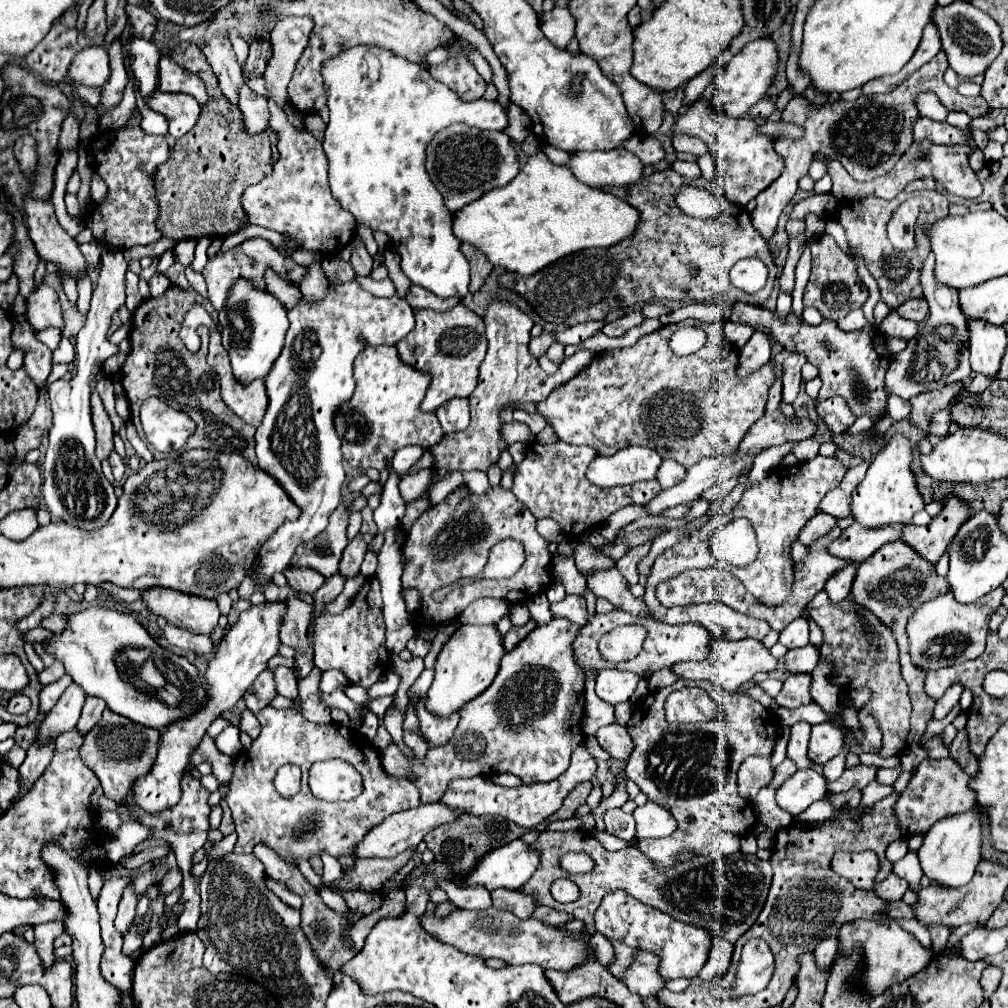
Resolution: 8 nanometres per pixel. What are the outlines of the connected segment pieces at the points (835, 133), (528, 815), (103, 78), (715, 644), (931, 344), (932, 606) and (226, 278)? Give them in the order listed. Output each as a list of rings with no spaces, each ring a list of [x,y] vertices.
[[[939,52],[933,60],[929,60],[925,66],[913,72],[907,80],[903,80],[895,90],[885,94],[859,96],[855,102],[839,100],[835,104],[823,104],[819,108],[809,108],[807,100],[799,100],[799,96],[793,98],[781,112],[781,122],[797,124],[805,132],[797,140],[791,140],[785,136],[773,138],[773,148],[783,158],[785,168],[781,176],[765,192],[761,192],[761,196],[757,196],[757,206],[751,212],[751,222],[761,232],[761,236],[765,240],[773,236],[779,214],[795,196],[797,182],[801,176],[807,174],[815,154],[825,154],[831,160],[839,160],[845,166],[845,170],[851,174],[851,178],[855,180],[869,182],[877,176],[887,174],[893,168],[893,164],[899,160],[901,152],[905,152],[905,148],[909,148],[909,144],[913,142],[911,128],[913,128],[913,120],[917,120],[919,116],[913,100],[919,92],[927,92],[927,90],[935,92],[947,110],[961,110],[969,114],[969,118],[985,116],[989,112],[989,104],[981,100],[981,96],[965,98],[957,90],[945,84],[943,74],[947,68],[949,68],[947,56],[945,52]]]
[[[583,742],[573,752],[571,766],[565,772],[565,776],[559,776],[553,782],[529,784],[529,786],[523,784],[519,788],[503,788],[499,784],[493,784],[493,780],[485,778],[485,776],[473,776],[473,778],[465,778],[465,780],[461,778],[461,780],[453,780],[453,784],[449,784],[445,796],[441,798],[441,804],[445,804],[447,808],[461,810],[471,816],[501,816],[523,828],[535,828],[537,824],[545,822],[547,816],[551,816],[553,812],[557,812],[561,808],[561,804],[571,788],[575,788],[577,784],[581,784],[585,780],[591,780],[595,770],[597,770],[597,762],[591,758],[591,754],[587,752],[585,742]]]
[[[89,46],[81,50],[67,72],[71,84],[103,86],[109,80],[109,58],[103,46]]]
[[[743,638],[743,640],[735,640],[735,642],[713,640],[709,644],[709,648],[711,648],[711,652],[705,660],[679,662],[679,664],[673,664],[671,670],[683,680],[707,680],[725,692],[735,692],[739,686],[749,682],[755,674],[773,672],[777,668],[777,660],[771,656],[771,652],[767,648],[763,648],[763,644],[759,640],[753,640],[753,638]]]
[[[933,254],[927,258],[925,268],[921,272],[923,292],[929,302],[929,318],[921,324],[921,332],[909,340],[907,348],[893,356],[893,368],[889,368],[887,384],[889,390],[903,400],[911,400],[913,396],[937,390],[953,382],[963,382],[969,378],[969,330],[967,320],[957,312],[957,290],[941,288],[941,284],[933,284]]]
[[[997,588],[993,592],[989,592],[987,596],[971,602],[971,604],[961,604],[957,600],[953,600],[953,596],[949,594],[941,594],[933,600],[929,600],[927,604],[919,606],[907,622],[907,638],[909,638],[909,656],[913,666],[921,668],[921,670],[939,670],[945,668],[949,664],[959,664],[959,662],[967,662],[967,660],[975,660],[977,656],[983,654],[985,650],[985,636],[989,632],[989,616],[1001,606],[1001,598],[1005,596],[1003,588]]]
[[[249,238],[245,242],[241,242],[239,246],[223,252],[219,250],[203,268],[203,274],[205,274],[205,280],[207,280],[207,290],[209,290],[209,300],[213,304],[213,308],[221,308],[221,304],[225,304],[225,292],[229,292],[229,284],[233,282],[233,276],[257,276],[257,280],[261,280],[261,288],[265,288],[265,280],[263,280],[263,274],[265,274],[265,268],[271,266],[275,272],[279,272],[287,282],[299,285],[301,278],[305,274],[305,268],[295,264],[291,258],[285,258],[281,256],[275,246],[265,240],[265,238]]]

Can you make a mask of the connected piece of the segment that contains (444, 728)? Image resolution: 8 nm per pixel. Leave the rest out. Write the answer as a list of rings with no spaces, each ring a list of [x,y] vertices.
[[[423,700],[417,704],[417,716],[419,716],[419,730],[423,732],[423,736],[433,744],[433,746],[443,746],[451,740],[455,728],[457,728],[457,722],[459,722],[459,716],[449,716],[447,720],[439,720],[437,716],[429,716],[429,712],[425,712],[425,704]]]

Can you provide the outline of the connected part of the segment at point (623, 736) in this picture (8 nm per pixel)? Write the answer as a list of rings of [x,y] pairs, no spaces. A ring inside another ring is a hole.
[[[617,724],[603,726],[603,728],[597,730],[595,738],[597,738],[597,742],[599,742],[613,758],[625,760],[625,758],[631,756],[633,740],[629,738],[625,726],[617,726]]]

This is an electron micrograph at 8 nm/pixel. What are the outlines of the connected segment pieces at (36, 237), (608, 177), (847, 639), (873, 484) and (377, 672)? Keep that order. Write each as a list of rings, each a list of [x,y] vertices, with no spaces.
[[[25,198],[25,216],[29,236],[41,258],[57,262],[61,274],[69,270],[75,278],[79,270],[87,270],[77,242],[57,222],[55,206],[51,200]]]
[[[625,148],[613,152],[571,152],[567,168],[587,186],[621,186],[641,180],[643,164]]]
[[[819,592],[805,608],[805,616],[811,618],[823,630],[823,646],[821,658],[829,660],[835,666],[835,682],[843,688],[855,690],[861,686],[871,688],[873,700],[865,706],[881,724],[883,730],[883,748],[879,756],[891,758],[901,754],[907,748],[909,736],[909,716],[911,716],[911,702],[907,696],[907,684],[901,676],[899,666],[899,650],[889,634],[889,628],[875,620],[877,616],[869,614],[867,608],[853,604],[853,600],[845,598],[841,602],[827,600],[825,592]]]
[[[895,434],[889,438],[887,446],[871,462],[865,480],[853,492],[851,518],[863,528],[881,528],[887,524],[909,524],[913,514],[925,508],[925,502],[915,486],[915,476],[911,472],[911,444],[905,436]]]
[[[367,578],[353,602],[341,614],[321,614],[315,620],[315,666],[321,670],[341,670],[351,684],[373,686],[389,668],[385,646],[385,620],[379,580]]]

